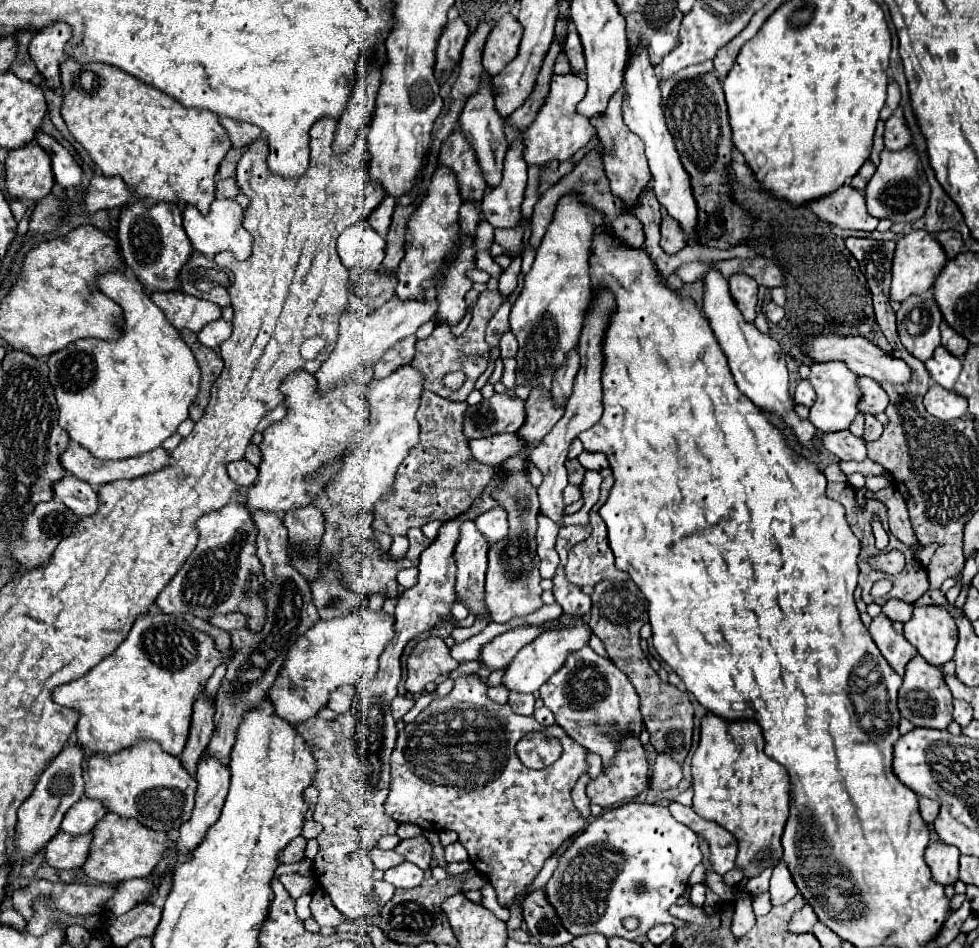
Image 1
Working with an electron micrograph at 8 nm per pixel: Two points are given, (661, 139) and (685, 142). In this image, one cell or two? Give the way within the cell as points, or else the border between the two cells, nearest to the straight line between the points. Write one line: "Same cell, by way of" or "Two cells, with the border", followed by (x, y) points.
Two cells, with the border (663, 99), (662, 108), (665, 121), (673, 136), (681, 163), (689, 174), (693, 197), (697, 202), (697, 221)

